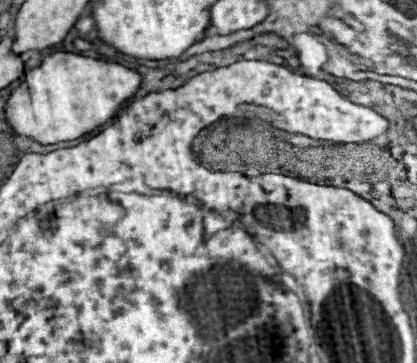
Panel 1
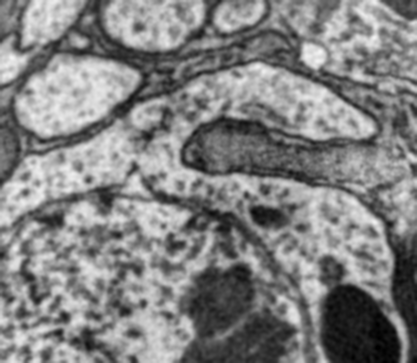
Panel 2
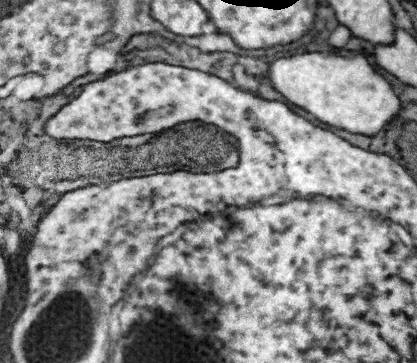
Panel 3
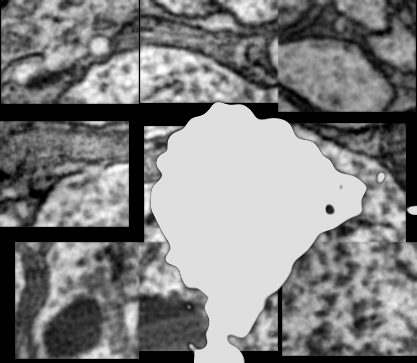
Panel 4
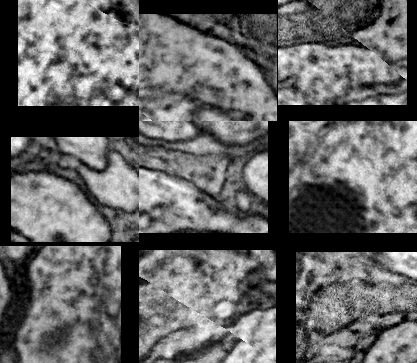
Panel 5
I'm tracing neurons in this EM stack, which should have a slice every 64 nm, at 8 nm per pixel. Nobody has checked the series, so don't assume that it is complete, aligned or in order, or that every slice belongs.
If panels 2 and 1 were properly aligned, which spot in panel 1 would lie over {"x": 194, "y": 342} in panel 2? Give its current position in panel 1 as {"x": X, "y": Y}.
{"x": 194, "y": 342}

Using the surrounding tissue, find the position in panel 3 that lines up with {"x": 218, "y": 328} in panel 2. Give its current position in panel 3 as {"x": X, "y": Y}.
{"x": 198, "y": 328}

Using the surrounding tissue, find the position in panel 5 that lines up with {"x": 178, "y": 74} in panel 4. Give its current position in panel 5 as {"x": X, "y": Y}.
{"x": 156, "y": 199}

